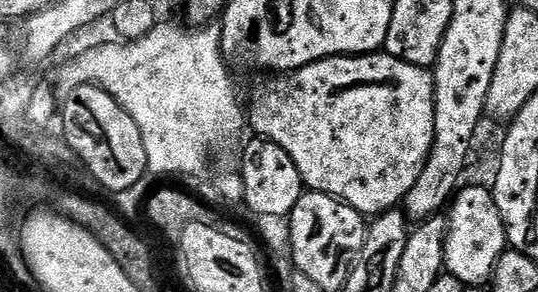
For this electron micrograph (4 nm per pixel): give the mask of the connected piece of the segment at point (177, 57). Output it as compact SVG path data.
M157 23L149 35L136 41L95 45L77 54L59 77L63 84L62 92L72 93L82 85L102 85L106 93L113 95L113 99L129 111L133 123L137 123L141 131L148 156L148 174L171 177L174 173L180 173L183 177L207 177L218 169L227 173L234 165L236 168L241 157L245 113L239 110L239 97L231 82L232 70L223 55L223 30L215 23L192 29L180 25Z

